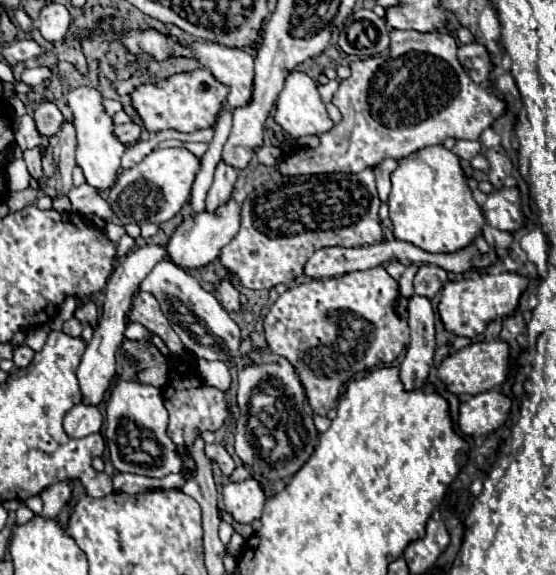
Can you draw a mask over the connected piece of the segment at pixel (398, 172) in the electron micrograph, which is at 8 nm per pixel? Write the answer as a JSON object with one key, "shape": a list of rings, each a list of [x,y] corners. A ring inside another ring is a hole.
{"shape":[[[428,146],[400,160],[398,168],[392,172],[388,206],[394,236],[432,254],[466,248],[480,236],[484,226],[482,210],[472,198],[458,156],[442,146]]]}

